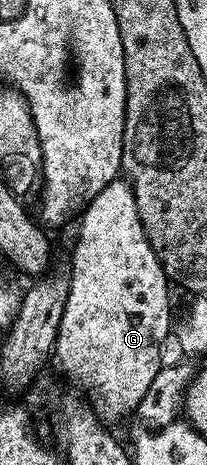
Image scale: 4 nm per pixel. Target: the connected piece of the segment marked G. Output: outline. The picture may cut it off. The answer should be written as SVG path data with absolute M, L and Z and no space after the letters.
M121 178L113 180L103 186L103 190L99 190L93 200L88 201L85 210L81 216L81 225L77 228L77 241L73 244L73 268L69 272L67 306L63 310L63 322L59 322L52 359L55 362L57 360L58 370L65 372L67 379L74 380L82 393L90 392L97 399L95 404L102 417L125 416L128 412L130 415L139 406L143 394L147 394L147 386L155 382L155 374L159 374L163 367L161 347L165 339L171 336L171 281L165 275L151 242L147 242L132 184Z

